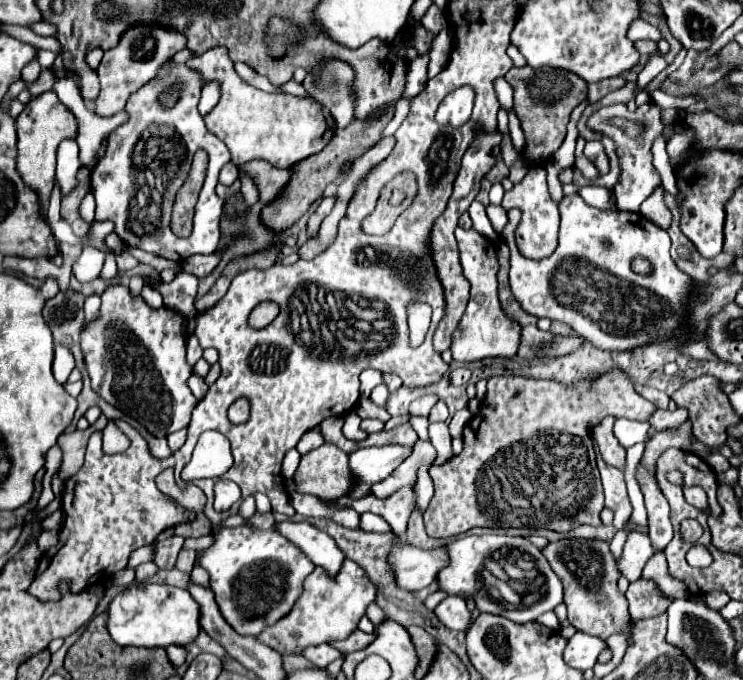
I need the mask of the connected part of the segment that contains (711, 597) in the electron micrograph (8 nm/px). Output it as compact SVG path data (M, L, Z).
M710 592L704 596L704 602L708 608L722 608L726 604L726 594L724 592Z

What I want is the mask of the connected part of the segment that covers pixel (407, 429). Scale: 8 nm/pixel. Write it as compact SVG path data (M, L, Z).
M404 422L402 426L398 426L394 430L370 434L366 440L360 442L360 448L362 446L382 446L382 444L410 444L410 446L414 446L416 440L418 440L416 432L412 430L412 426L408 422Z

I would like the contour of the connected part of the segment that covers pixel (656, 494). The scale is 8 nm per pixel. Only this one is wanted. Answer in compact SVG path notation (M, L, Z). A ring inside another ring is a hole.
M638 466L636 480L642 488L644 502L648 508L648 526L650 526L650 540L656 552L662 552L666 544L672 540L672 524L670 524L670 508L666 498L662 496L656 480L652 474L644 470L644 466Z

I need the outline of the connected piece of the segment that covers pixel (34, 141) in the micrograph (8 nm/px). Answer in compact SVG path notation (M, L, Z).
M44 92L38 98L30 100L26 110L16 118L18 130L18 156L16 168L24 184L38 194L38 200L44 206L50 200L50 192L54 188L54 170L56 170L56 150L58 144L66 138L78 136L78 120L76 116L58 100L56 92Z

